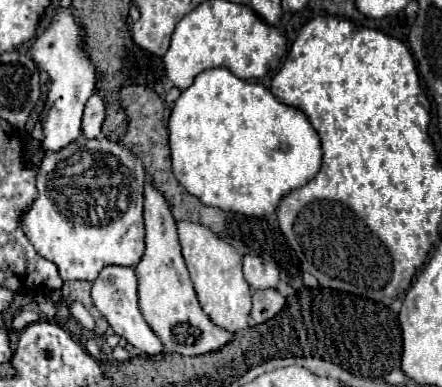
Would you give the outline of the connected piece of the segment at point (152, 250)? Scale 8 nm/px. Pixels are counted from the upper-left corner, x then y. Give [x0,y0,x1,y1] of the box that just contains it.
[135,178,235,356]

